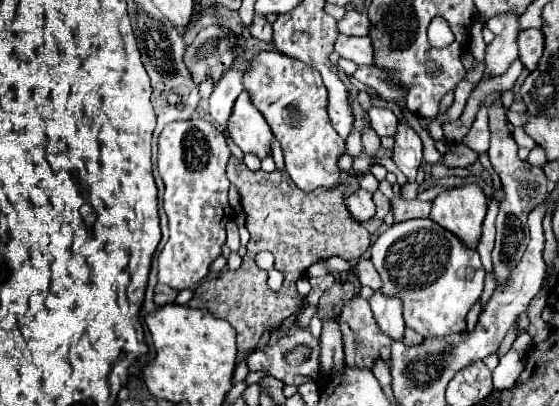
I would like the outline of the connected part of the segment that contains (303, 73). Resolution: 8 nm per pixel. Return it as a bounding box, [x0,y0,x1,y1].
[242,50,346,192]

